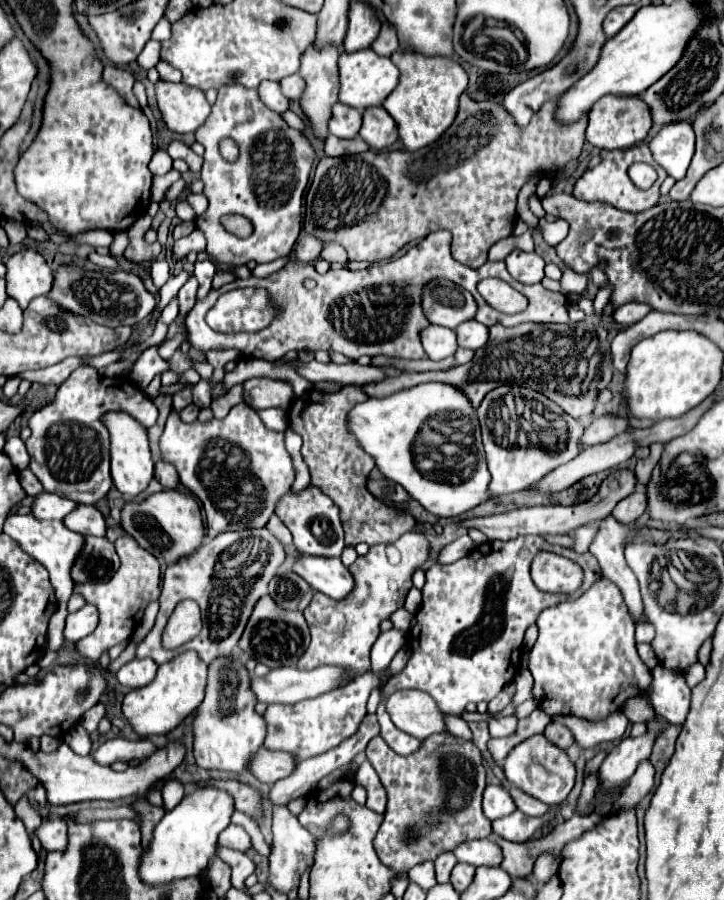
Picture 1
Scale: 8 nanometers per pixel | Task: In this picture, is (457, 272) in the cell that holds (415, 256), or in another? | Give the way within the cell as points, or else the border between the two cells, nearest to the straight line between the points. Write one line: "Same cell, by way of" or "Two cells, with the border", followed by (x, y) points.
Same cell, by way of (436, 263)

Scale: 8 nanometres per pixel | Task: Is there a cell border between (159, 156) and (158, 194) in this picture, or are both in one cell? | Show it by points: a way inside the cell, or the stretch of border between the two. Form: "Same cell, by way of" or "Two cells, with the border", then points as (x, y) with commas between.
Two cells, with the border (153, 176), (164, 176), (166, 175), (166, 173), (168, 173), (168, 171), (171, 171), (173, 168)

